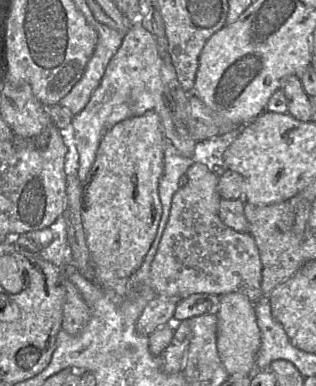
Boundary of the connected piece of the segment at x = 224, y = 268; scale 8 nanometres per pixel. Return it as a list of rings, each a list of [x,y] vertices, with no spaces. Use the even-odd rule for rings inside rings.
[[[193,163],[186,172],[184,182],[173,196],[170,215],[157,252],[151,262],[150,278],[158,295],[185,298],[194,293],[212,293],[222,296],[231,292],[246,295],[257,302],[262,296],[262,263],[256,242],[248,232],[239,232],[226,225],[219,216],[219,172],[222,164]]]

